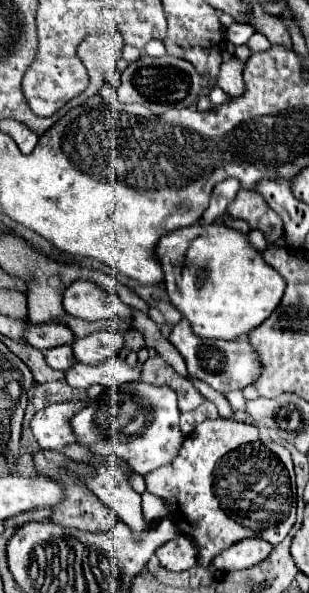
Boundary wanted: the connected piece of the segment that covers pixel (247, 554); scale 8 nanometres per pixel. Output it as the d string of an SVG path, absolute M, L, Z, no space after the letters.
M251 537L241 543L235 543L235 547L229 547L221 555L217 555L217 559L213 559L213 567L219 571L247 569L261 563L271 551L273 551L271 543L267 543L265 539Z

